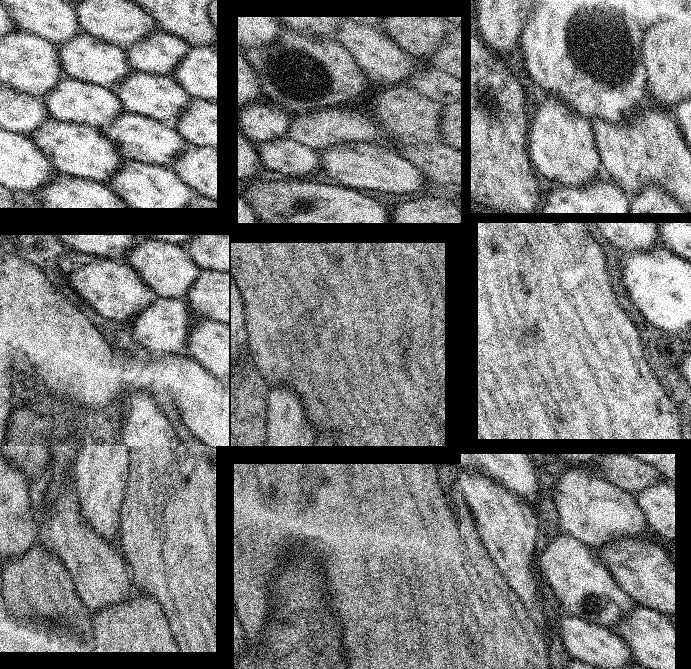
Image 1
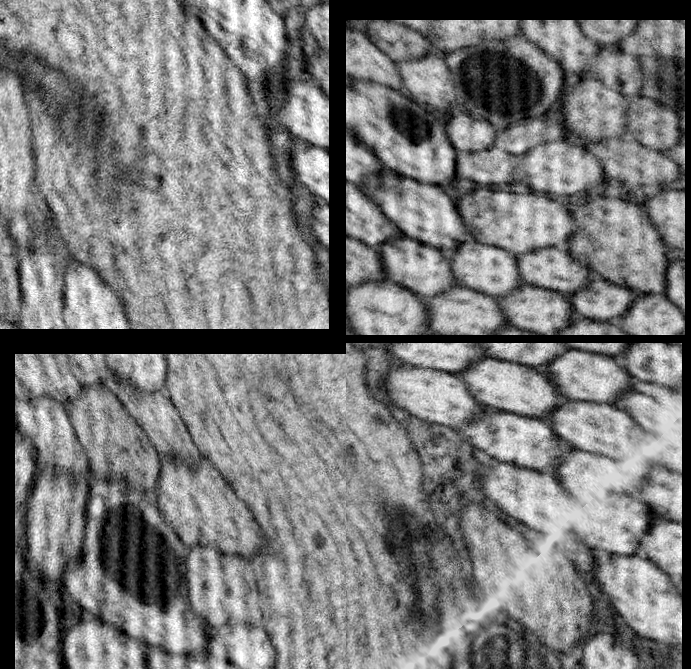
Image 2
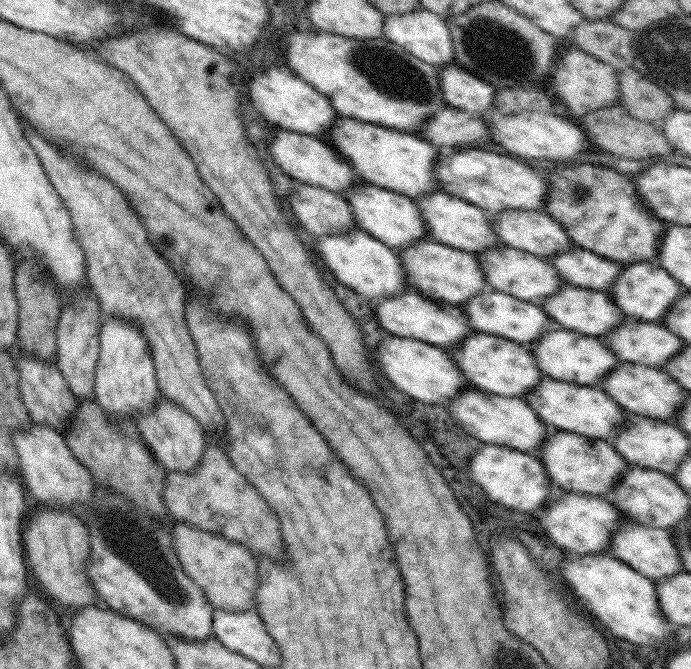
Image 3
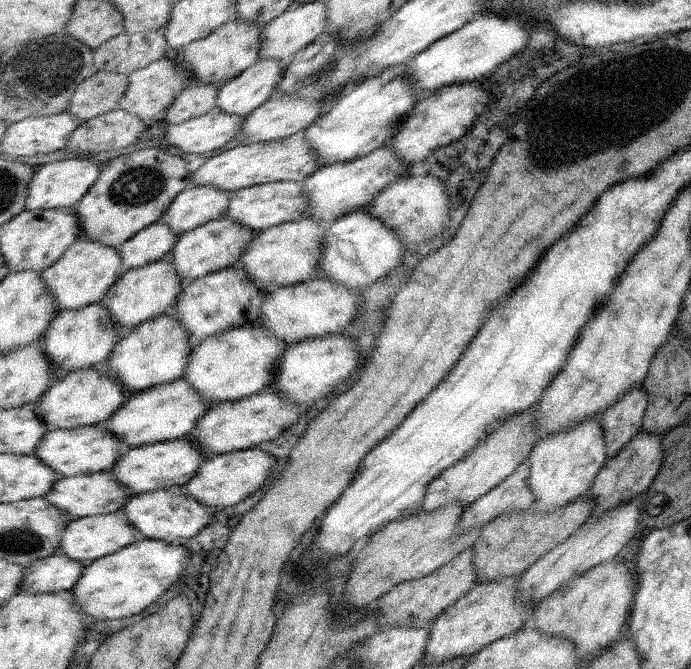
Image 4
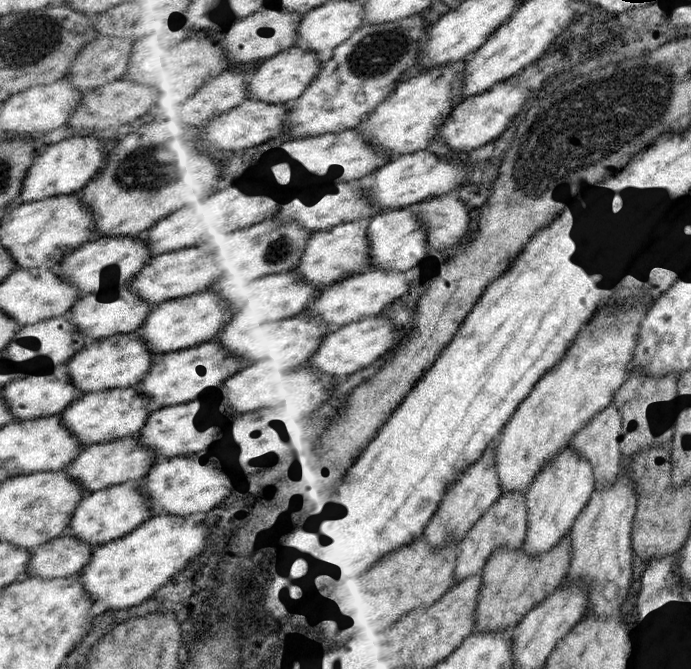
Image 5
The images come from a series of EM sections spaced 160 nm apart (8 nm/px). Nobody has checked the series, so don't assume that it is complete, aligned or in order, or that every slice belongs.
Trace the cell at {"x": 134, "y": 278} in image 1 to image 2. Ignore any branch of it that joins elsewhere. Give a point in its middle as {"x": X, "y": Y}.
{"x": 533, "y": 497}

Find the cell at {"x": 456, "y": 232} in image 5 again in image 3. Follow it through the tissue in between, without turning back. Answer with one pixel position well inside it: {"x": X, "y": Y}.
{"x": 322, "y": 213}

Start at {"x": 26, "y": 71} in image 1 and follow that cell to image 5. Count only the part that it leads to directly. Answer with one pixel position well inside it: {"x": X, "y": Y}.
{"x": 331, "y": 255}

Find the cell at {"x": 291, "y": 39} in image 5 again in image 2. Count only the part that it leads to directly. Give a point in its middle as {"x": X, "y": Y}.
{"x": 510, "y": 81}

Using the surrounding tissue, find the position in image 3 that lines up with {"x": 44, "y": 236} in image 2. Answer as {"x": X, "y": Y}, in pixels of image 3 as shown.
{"x": 94, "y": 221}

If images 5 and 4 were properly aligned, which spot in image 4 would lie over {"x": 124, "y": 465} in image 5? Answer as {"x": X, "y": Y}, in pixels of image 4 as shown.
{"x": 126, "y": 490}

